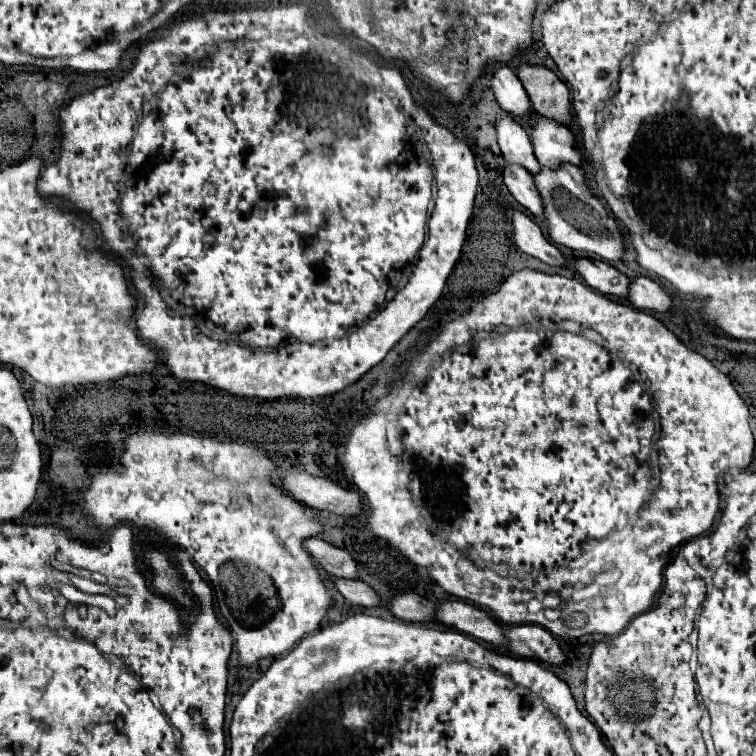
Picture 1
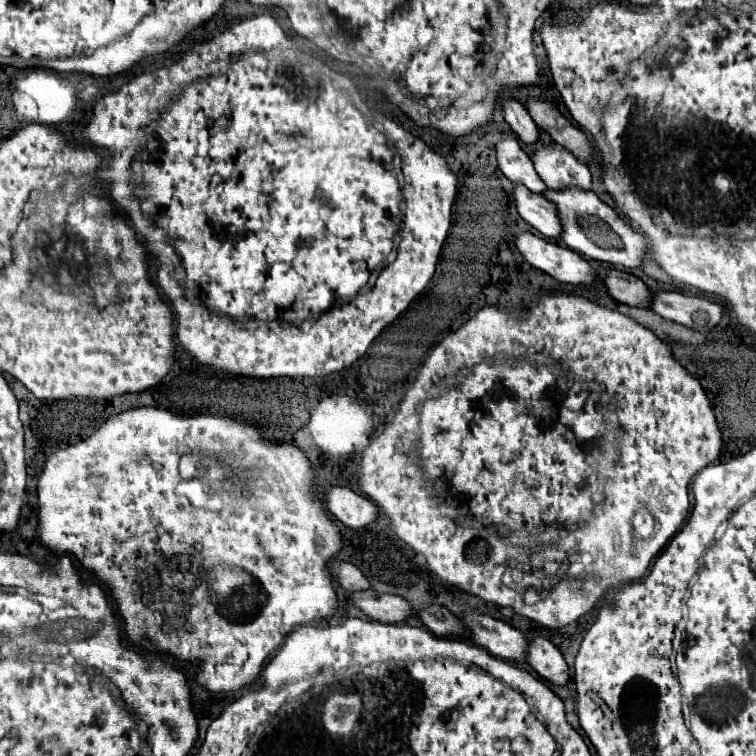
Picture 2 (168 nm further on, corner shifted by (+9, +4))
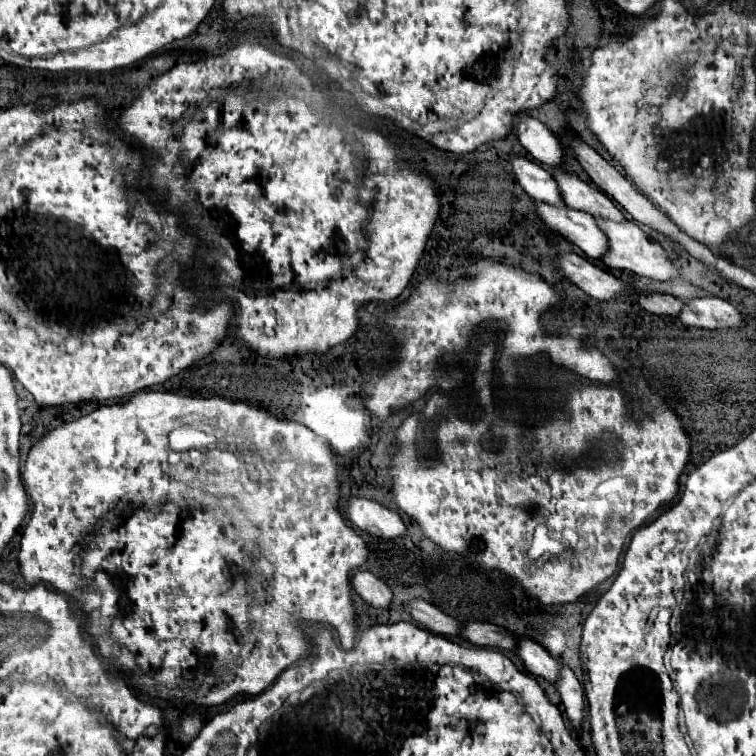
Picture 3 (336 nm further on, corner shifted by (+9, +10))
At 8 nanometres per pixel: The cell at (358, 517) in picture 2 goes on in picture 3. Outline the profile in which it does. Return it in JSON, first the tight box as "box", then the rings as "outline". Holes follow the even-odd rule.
{"box":[346,498,406,540],"outline":[[[354,498],[346,506],[346,514],[354,526],[358,526],[360,530],[372,536],[386,540],[396,540],[406,536],[406,526],[398,516],[398,512],[392,512],[378,502]]]}

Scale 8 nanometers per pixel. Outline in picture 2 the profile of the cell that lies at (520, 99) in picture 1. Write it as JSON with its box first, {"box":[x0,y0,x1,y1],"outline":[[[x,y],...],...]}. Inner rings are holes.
{"box":[502,98,538,144],"outline":[[[508,98],[502,104],[504,110],[504,120],[510,124],[510,128],[516,132],[516,136],[526,142],[526,144],[534,144],[538,140],[538,126],[534,124],[534,120],[530,118],[528,110],[518,102]]]}

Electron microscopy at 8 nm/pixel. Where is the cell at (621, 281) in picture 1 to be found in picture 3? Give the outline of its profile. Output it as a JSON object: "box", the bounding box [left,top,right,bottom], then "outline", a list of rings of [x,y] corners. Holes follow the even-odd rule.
{"box":[640,294,684,316],"outline":[[[648,294],[640,296],[640,306],[656,316],[678,316],[684,308],[684,302],[668,294]]]}

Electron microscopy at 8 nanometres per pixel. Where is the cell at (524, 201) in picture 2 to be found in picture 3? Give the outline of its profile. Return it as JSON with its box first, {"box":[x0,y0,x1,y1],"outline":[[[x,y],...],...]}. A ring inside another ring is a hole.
{"box":[536,204,608,260],"outline":[[[536,204],[536,212],[550,230],[562,234],[566,240],[576,244],[588,258],[592,260],[604,258],[608,248],[608,238],[598,228],[596,220],[590,214],[572,210],[568,206],[556,208],[546,204]]]}

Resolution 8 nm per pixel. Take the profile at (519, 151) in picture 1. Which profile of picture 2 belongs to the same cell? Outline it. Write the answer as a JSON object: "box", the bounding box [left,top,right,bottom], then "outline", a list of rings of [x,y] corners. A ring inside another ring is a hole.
{"box":[496,136,546,194],"outline":[[[510,136],[500,140],[496,144],[496,158],[498,158],[498,168],[504,172],[504,176],[510,182],[524,184],[526,188],[538,194],[546,190],[544,180],[538,176],[538,172],[534,172],[534,164],[530,156],[520,148],[518,138]]]}

